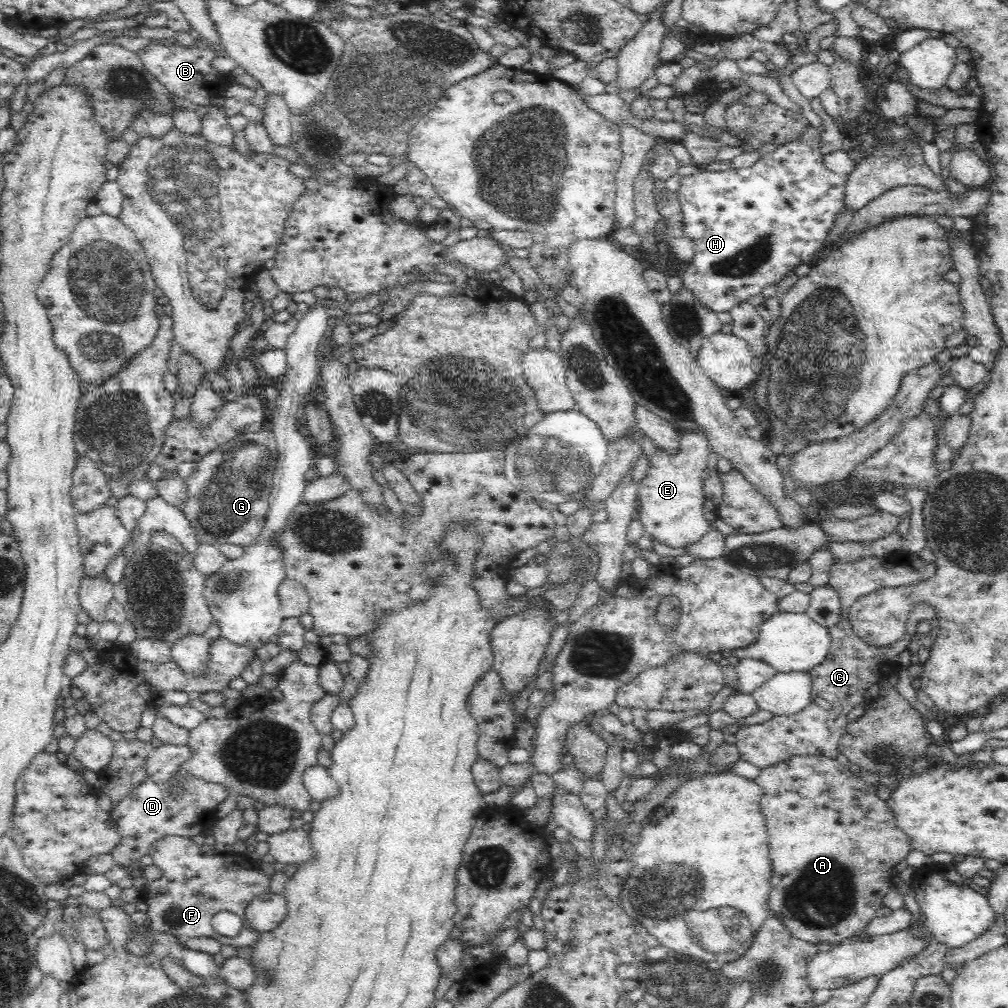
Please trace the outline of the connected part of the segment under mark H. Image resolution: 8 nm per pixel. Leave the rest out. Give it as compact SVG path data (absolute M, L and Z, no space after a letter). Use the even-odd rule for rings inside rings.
M809 126L796 140L763 154L748 168L700 169L681 178L677 199L683 213L682 233L694 246L693 260L682 274L683 286L703 308L712 313L730 312L749 296L761 294L766 286L779 283L790 272L806 267L814 253L824 246L843 209L847 176L834 174L822 161L818 146L822 131L821 126Z

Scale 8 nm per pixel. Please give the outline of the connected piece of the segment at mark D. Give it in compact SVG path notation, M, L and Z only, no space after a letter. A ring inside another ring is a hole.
M163 744L159 748L155 748L148 756L145 763L147 772L146 778L132 790L131 794L125 796L113 805L111 810L111 819L116 821L117 830L121 835L121 841L111 855L115 864L128 868L134 862L138 862L142 856L149 854L154 842L160 841L164 837L194 837L203 834L206 831L215 827L218 821L216 815L216 806L220 802L224 802L228 797L228 789L218 783L206 782L205 779L198 778L196 775L190 775L184 771L184 766L187 761L193 757L193 752L185 746L173 746Z

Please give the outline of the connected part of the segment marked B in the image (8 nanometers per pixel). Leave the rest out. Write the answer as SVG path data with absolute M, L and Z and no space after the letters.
M201 38L195 40L189 47L176 42L169 46L160 42L151 43L146 47L140 47L136 54L141 59L142 65L153 74L154 78L177 97L186 98L198 106L210 106L210 96L222 96L225 87L230 84L230 75L216 71L210 67L210 62L221 54L217 54L209 44Z

